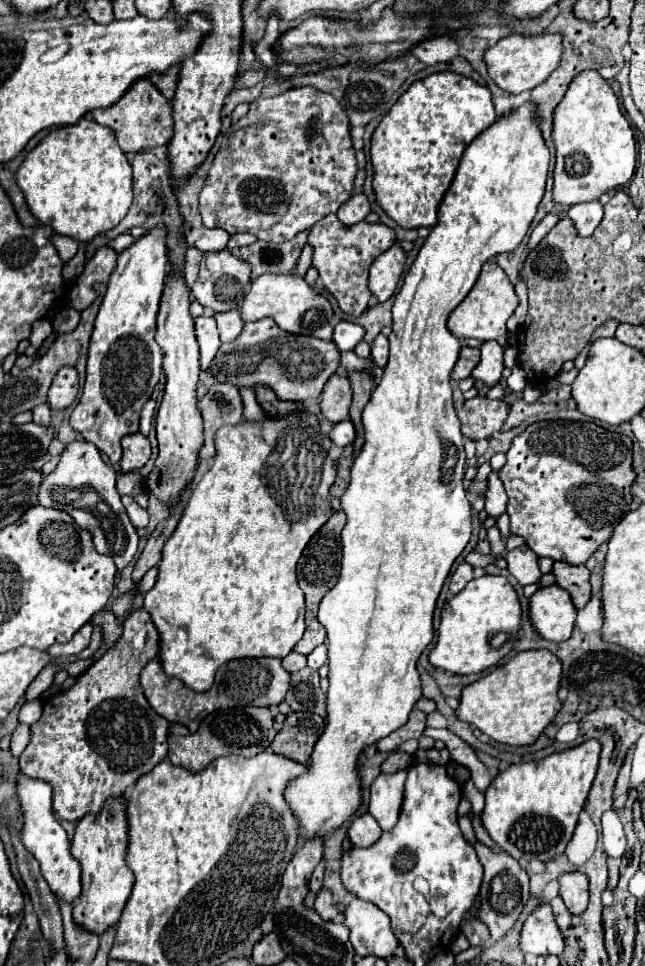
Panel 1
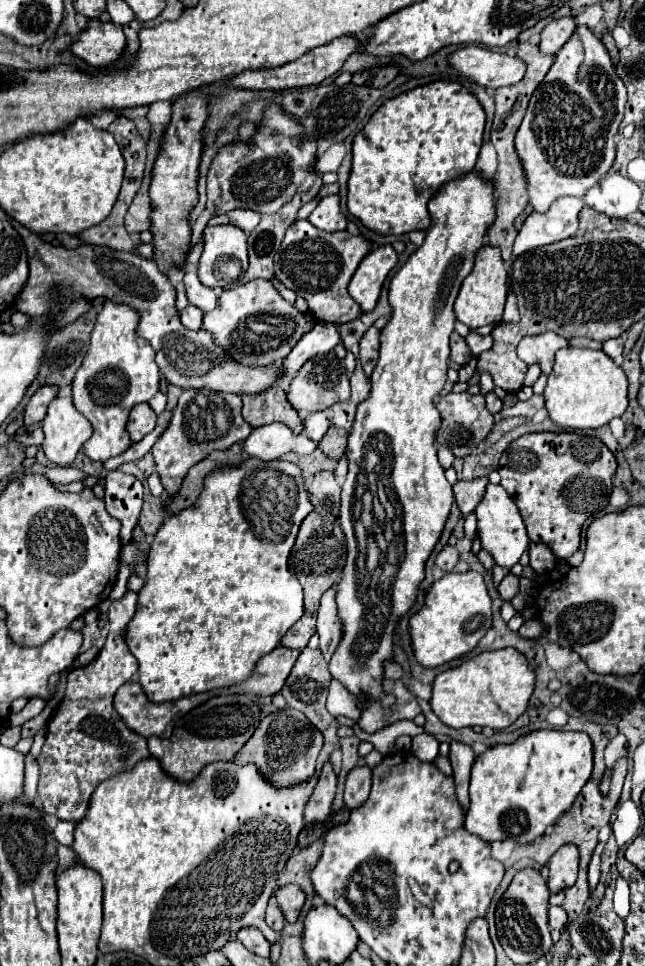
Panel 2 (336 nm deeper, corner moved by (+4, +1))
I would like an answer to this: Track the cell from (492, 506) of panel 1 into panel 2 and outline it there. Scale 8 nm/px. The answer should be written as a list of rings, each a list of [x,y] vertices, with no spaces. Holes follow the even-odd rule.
[[[488,484],[484,498],[478,502],[474,514],[478,518],[478,538],[482,542],[482,548],[492,554],[492,558],[496,560],[498,566],[510,570],[520,560],[520,556],[526,552],[526,548],[530,544],[526,526],[522,522],[522,516],[518,512],[516,504],[512,502],[512,498],[506,494],[506,490],[500,484]]]

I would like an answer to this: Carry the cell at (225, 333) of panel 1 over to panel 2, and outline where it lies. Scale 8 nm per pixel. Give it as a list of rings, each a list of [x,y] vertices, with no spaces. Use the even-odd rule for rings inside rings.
[[[190,270],[184,274],[184,290],[188,296],[188,302],[198,306],[202,312],[210,312],[216,306],[216,292],[214,288],[208,288],[204,284],[200,284],[196,270]]]

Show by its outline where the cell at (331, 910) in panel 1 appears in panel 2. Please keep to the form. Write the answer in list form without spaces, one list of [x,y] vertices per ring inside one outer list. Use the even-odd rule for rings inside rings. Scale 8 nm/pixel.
[[[292,884],[278,888],[278,892],[274,892],[274,894],[276,894],[276,900],[278,900],[278,906],[282,908],[286,922],[296,922],[300,910],[304,906],[306,894],[298,886],[292,886]]]

